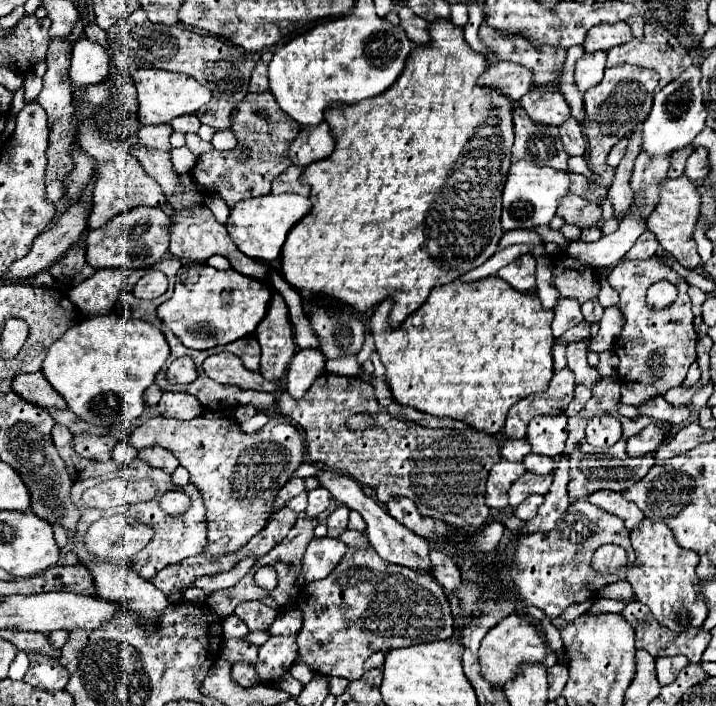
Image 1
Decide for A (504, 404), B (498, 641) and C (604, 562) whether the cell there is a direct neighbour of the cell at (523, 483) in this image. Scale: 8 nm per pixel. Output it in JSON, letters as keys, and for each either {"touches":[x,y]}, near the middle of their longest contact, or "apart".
{"A":"apart","B":"apart","C":"apart"}

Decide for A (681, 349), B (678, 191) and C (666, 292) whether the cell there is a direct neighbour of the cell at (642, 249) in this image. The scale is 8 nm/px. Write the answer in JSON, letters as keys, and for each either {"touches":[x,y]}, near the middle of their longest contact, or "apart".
{"A":{"touches":[640,259]},"B":{"touches":[654,236]},"C":"apart"}

